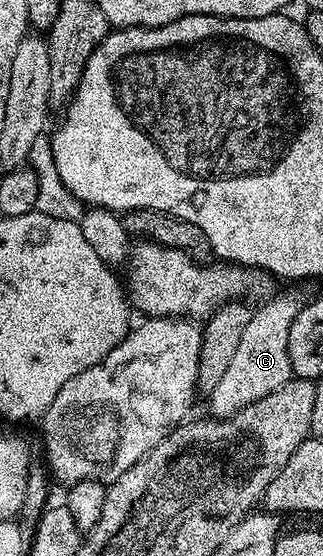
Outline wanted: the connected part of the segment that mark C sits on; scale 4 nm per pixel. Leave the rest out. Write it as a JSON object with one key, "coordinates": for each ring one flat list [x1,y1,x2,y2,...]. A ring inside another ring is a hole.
{"coordinates":[[274,295,266,302,260,303,263,305,252,311,231,365,225,369,221,382,217,382,217,386,213,386,213,390,209,393,212,417,226,418,237,414,245,406,265,398,265,394,273,394,281,390,285,382,292,380,293,373,289,362,289,328,297,318,301,300,295,296,279,295]]}

